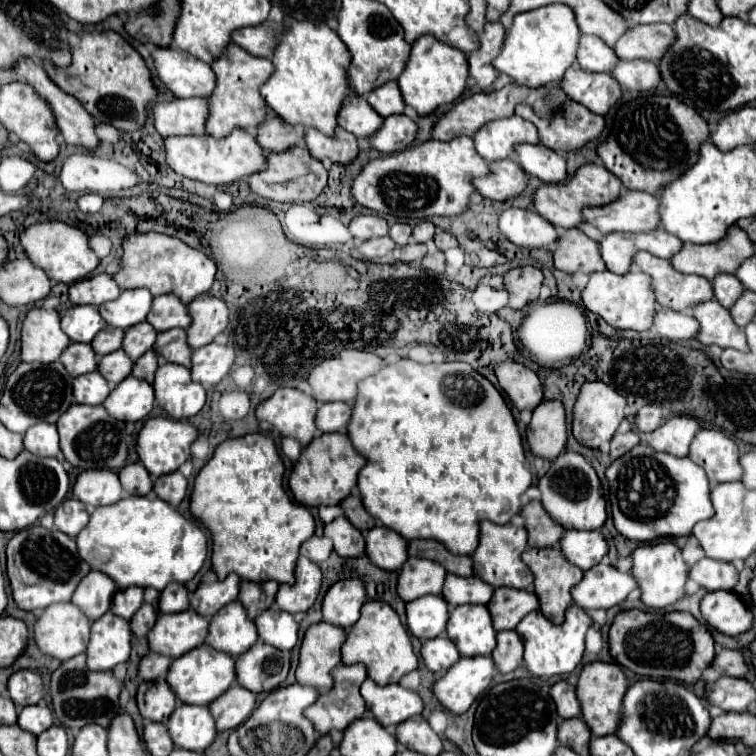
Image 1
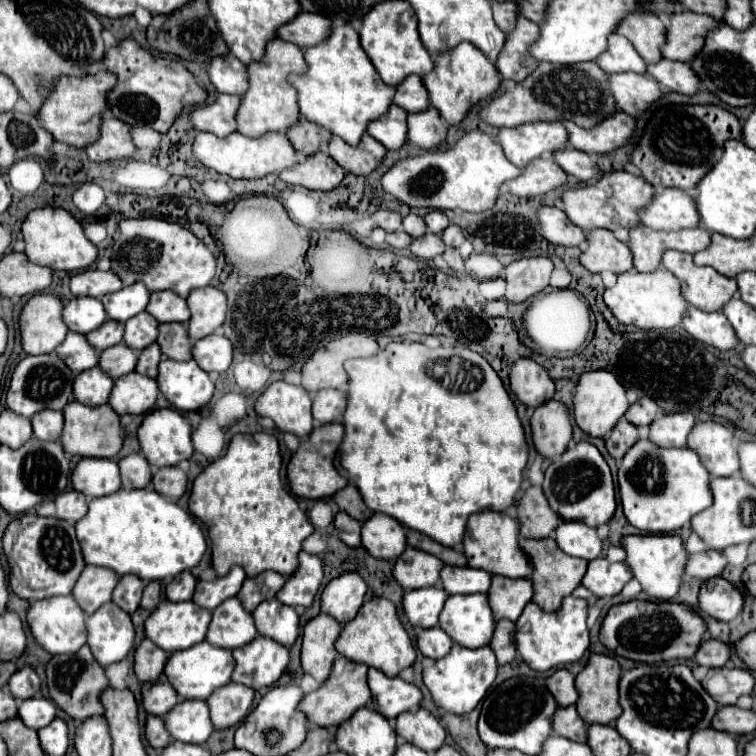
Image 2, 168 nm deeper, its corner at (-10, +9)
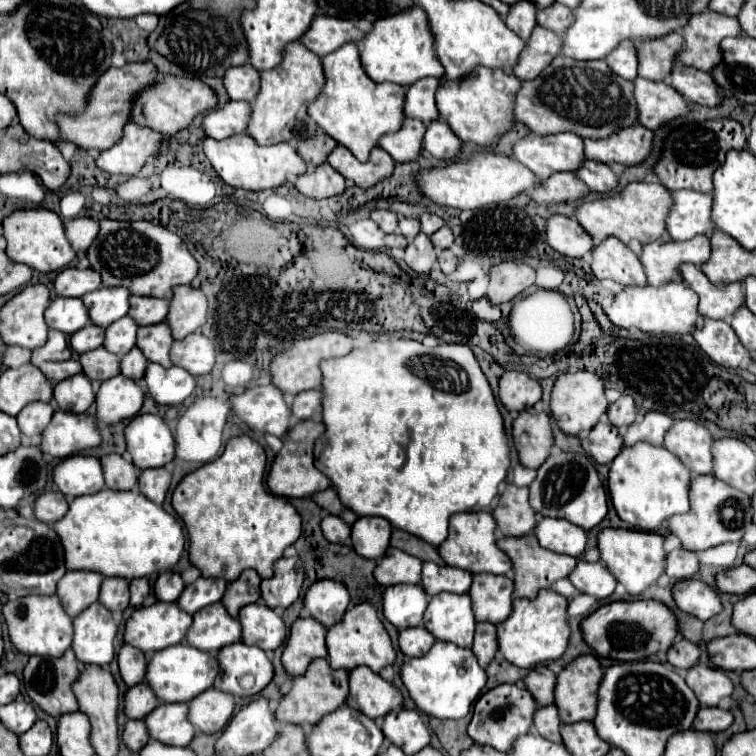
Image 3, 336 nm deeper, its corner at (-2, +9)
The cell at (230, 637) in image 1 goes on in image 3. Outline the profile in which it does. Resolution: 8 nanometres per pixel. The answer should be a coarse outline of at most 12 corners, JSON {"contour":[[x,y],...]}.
{"contour":[[220,602],[192,616],[186,642],[204,652],[238,642],[240,622]]}

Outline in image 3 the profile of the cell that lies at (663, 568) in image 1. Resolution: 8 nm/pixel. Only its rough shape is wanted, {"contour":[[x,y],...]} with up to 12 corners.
{"contour":[[598,532],[600,560],[630,594],[664,572],[664,538]]}

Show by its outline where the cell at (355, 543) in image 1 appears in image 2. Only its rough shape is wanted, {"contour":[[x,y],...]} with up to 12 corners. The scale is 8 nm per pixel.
{"contour":[[338,512],[334,528],[338,538],[362,546],[362,524],[346,512]]}

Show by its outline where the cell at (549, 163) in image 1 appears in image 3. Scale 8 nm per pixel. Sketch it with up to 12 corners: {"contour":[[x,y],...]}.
{"contour":[[584,160],[578,176],[592,192],[604,194],[618,186],[610,166]]}

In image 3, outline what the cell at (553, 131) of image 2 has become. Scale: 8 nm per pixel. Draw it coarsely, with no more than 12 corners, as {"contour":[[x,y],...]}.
{"contour":[[572,132],[528,136],[514,156],[540,180],[576,172],[584,140]]}

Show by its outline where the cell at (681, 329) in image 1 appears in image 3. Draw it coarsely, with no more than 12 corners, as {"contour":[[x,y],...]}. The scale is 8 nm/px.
{"contour":[[706,318],[692,336],[724,368],[748,370],[752,354],[732,326]]}

